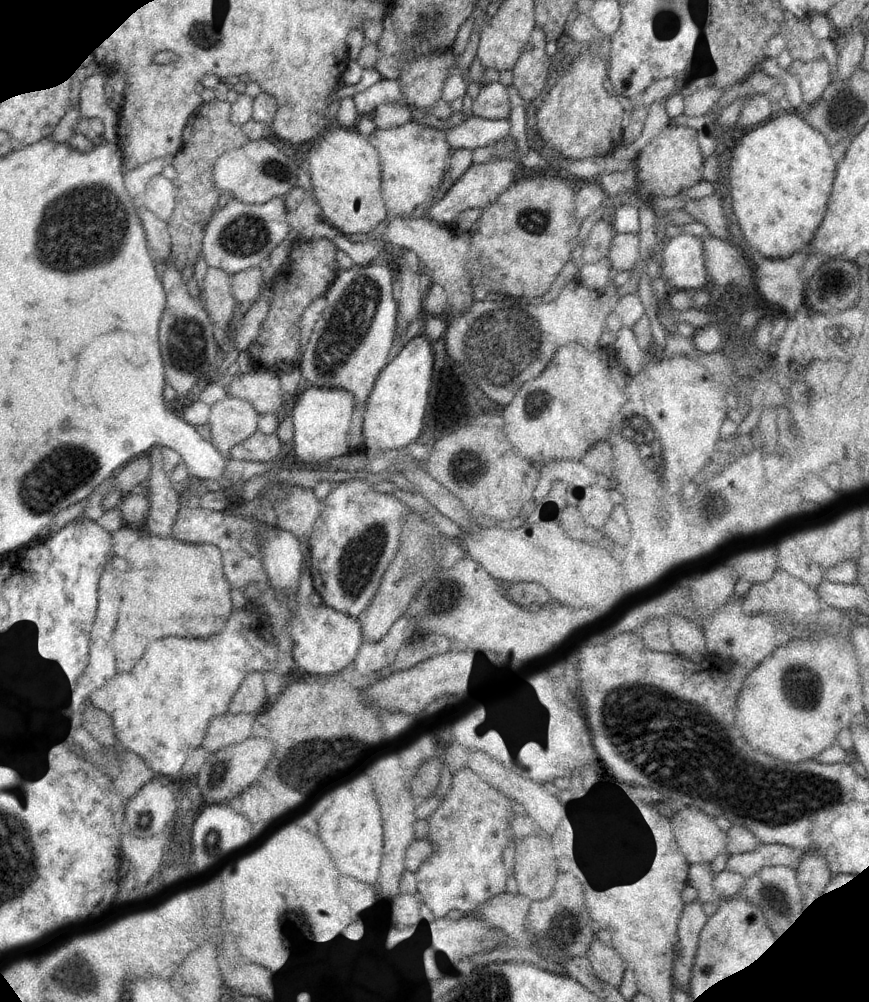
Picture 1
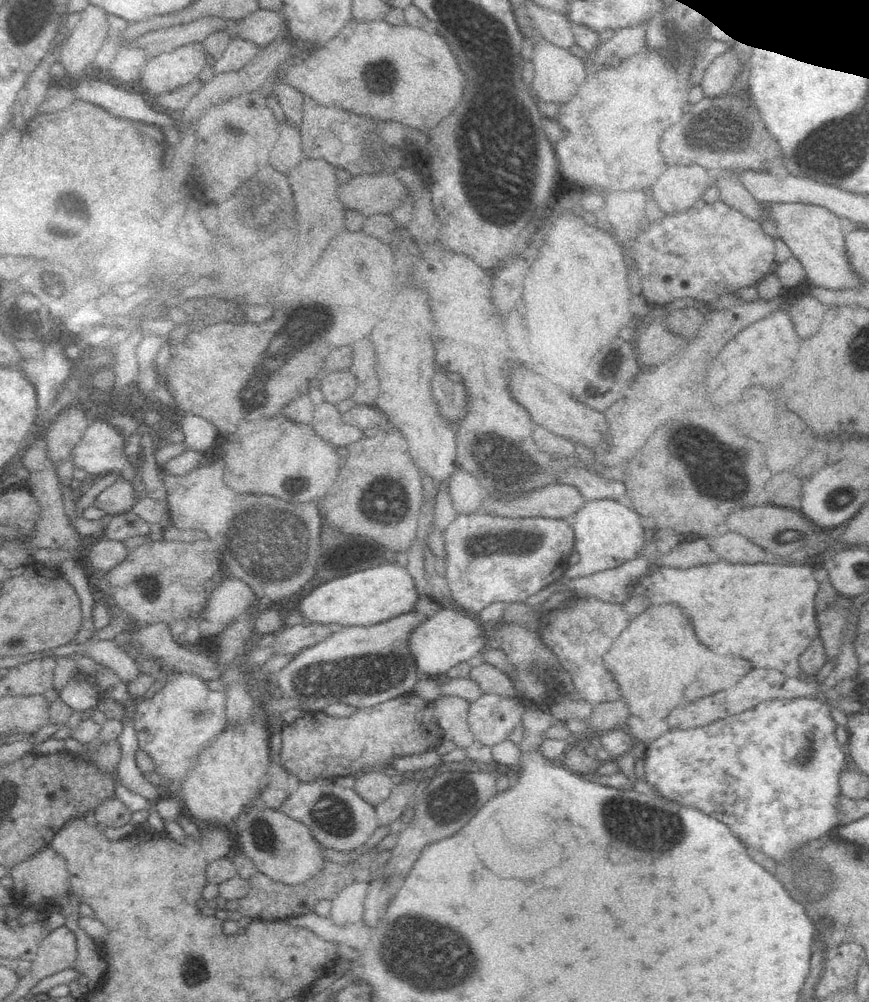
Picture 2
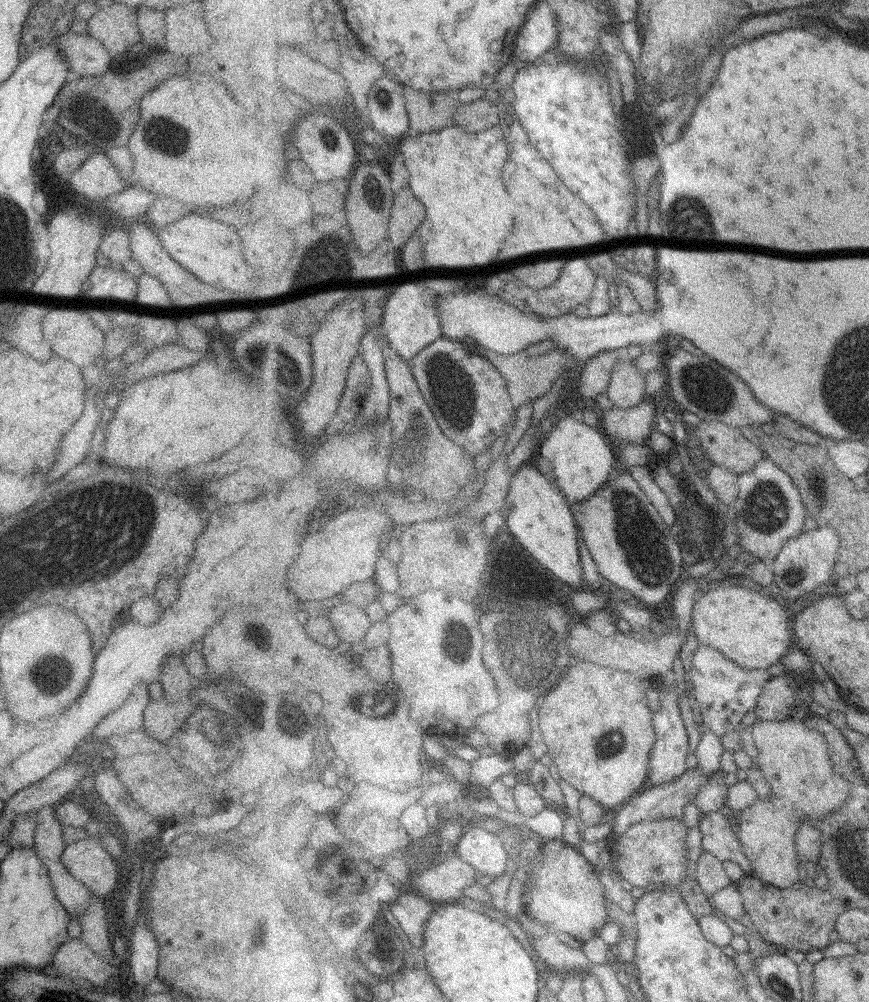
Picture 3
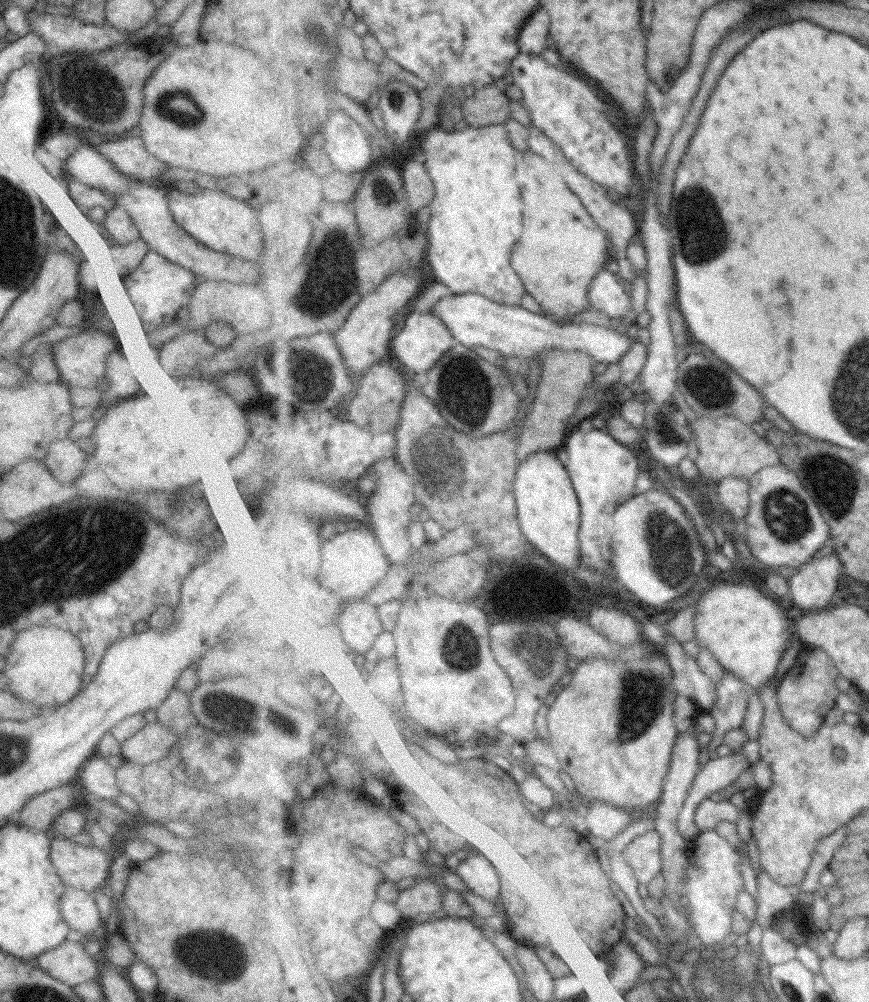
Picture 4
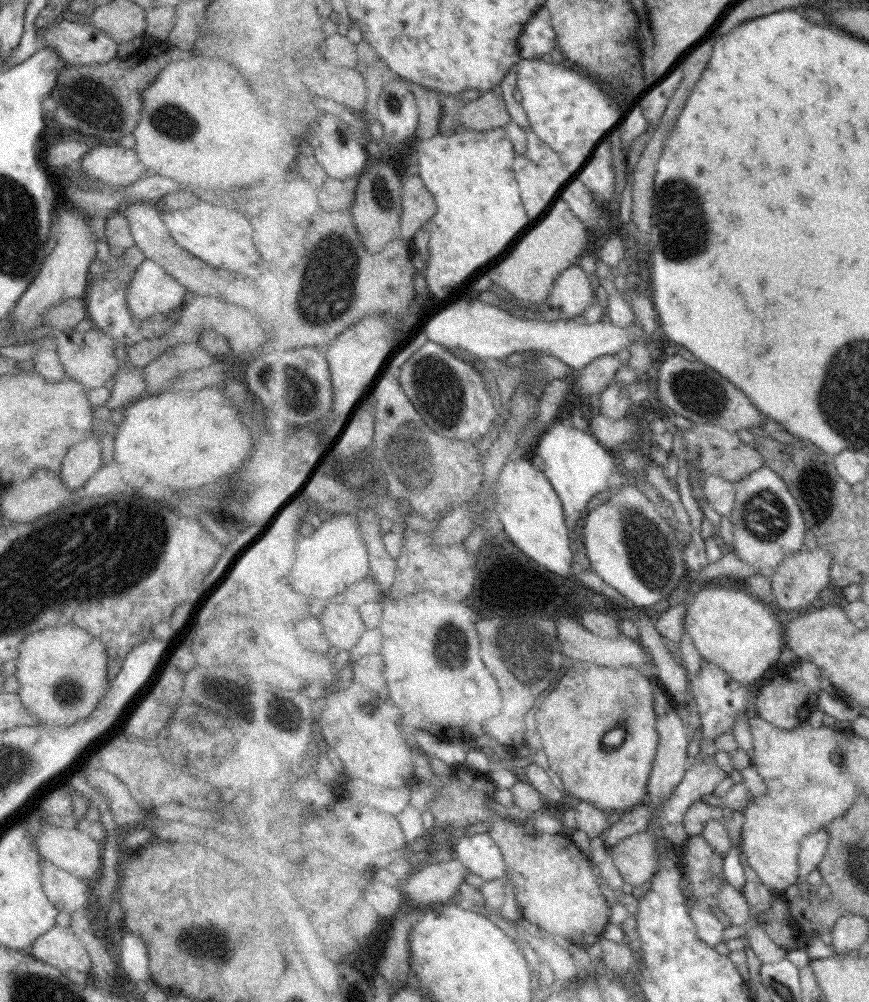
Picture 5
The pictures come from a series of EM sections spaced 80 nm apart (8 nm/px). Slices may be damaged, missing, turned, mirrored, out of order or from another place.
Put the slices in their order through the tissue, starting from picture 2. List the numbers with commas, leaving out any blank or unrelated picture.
2, 1, 3, 5, 4

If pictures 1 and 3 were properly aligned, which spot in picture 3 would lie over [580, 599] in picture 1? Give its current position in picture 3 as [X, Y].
[292, 552]

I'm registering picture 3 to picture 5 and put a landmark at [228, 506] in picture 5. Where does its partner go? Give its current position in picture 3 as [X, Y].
[217, 489]

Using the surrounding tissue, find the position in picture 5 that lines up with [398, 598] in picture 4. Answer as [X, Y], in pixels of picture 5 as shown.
[381, 599]

